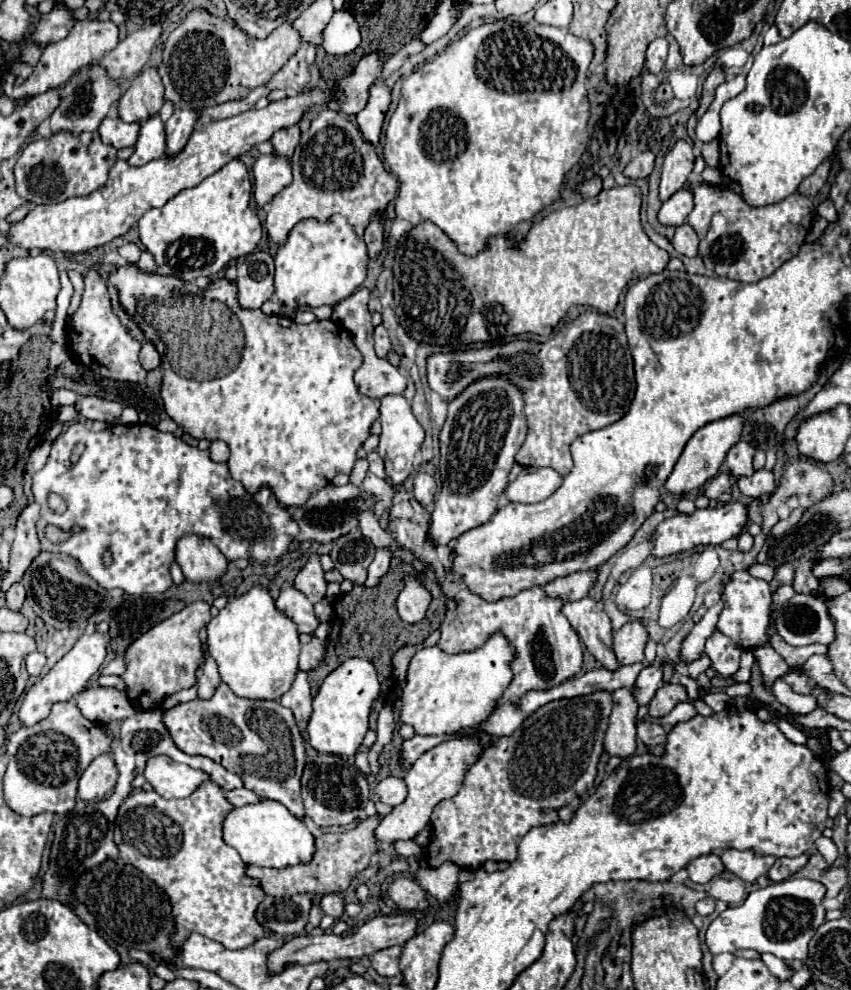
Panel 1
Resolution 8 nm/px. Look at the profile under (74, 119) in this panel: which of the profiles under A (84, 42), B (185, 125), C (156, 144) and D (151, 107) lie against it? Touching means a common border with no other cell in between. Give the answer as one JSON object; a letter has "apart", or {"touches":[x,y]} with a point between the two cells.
{"A":{"touches":[74,73]},"B":"apart","C":"apart","D":{"touches":[120,97]}}

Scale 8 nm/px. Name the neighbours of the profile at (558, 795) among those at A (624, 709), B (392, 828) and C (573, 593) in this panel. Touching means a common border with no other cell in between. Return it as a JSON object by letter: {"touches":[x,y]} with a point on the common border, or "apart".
{"A":{"touches":[607,723]},"B":{"touches":[460,784]},"C":"apart"}

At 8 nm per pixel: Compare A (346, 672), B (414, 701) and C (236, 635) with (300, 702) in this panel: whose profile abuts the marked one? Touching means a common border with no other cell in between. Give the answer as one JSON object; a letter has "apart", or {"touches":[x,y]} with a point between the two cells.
{"A":{"touches":[311,710]},"B":"apart","C":{"touches":[290,686]}}

